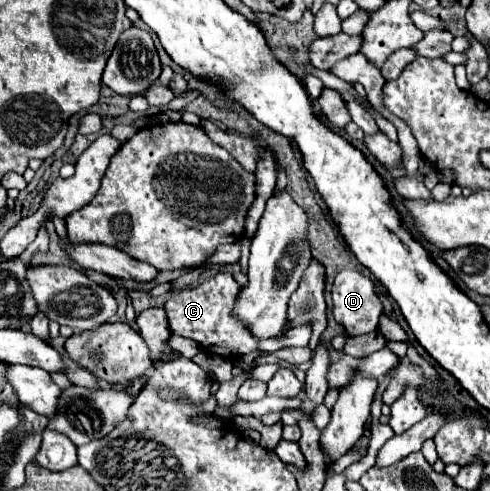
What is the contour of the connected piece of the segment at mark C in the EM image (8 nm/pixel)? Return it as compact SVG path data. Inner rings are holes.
M217 273L215 277L203 281L199 287L173 293L163 305L169 319L171 333L189 337L197 341L201 349L221 355L225 359L233 359L233 357L257 351L261 339L253 337L253 333L249 333L249 327L243 321L237 321L237 317L233 317L231 313L239 291L241 291L241 285L235 281L231 273Z

